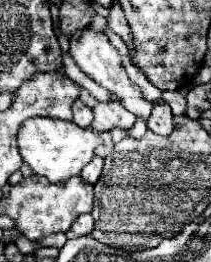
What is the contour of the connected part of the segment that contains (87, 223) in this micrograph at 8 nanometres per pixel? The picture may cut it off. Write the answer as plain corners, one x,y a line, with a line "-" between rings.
87,213
87,215
77,217
65,235
67,235
67,239
77,239
83,235
91,235
91,231
93,231
93,217

